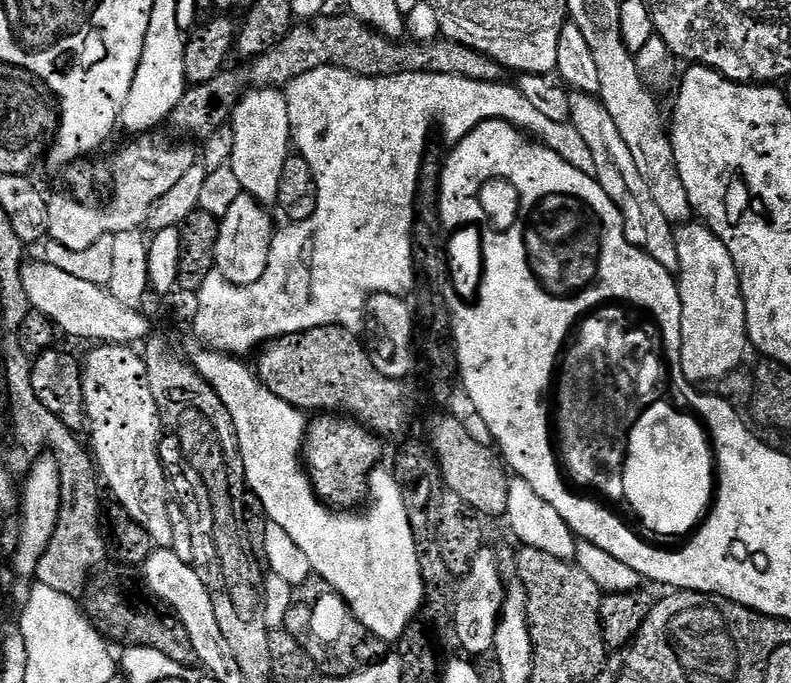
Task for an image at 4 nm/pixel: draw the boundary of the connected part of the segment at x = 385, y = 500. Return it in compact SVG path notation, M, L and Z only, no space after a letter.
M203 350L196 357L190 360L191 365L195 368L197 374L206 381L216 392L218 398L225 404L225 408L230 414L232 419L232 425L236 428L236 441L240 447L240 457L244 463L244 483L247 491L258 498L258 502L262 502L262 506L266 510L269 521L277 524L286 530L286 534L294 540L295 545L303 551L304 554L310 560L310 566L312 567L313 573L318 577L321 576L325 580L327 587L339 594L339 596L348 603L348 609L355 614L358 618L358 622L362 622L362 626L366 626L368 632L372 632L379 638L379 640L385 642L399 641L407 630L408 625L413 620L417 619L418 613L421 609L421 605L424 603L424 582L420 568L418 564L418 555L415 549L414 535L410 526L410 518L407 517L407 502L406 492L401 484L395 479L393 473L384 466L377 466L372 469L372 474L368 478L366 485L366 500L368 509L365 512L356 512L360 510L333 510L329 505L325 504L319 496L316 495L316 490L312 486L312 481L306 471L306 465L302 459L302 453L304 450L304 437L306 435L306 416L305 413L301 412L299 408L290 406L286 402L282 402L282 398L278 398L274 394L270 394L270 390L265 388L260 383L259 379L254 375L253 369L248 368L244 364L239 364L239 359L233 358L231 355L223 354L215 350Z

